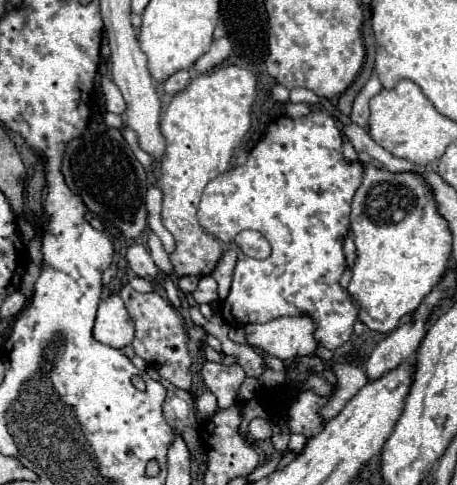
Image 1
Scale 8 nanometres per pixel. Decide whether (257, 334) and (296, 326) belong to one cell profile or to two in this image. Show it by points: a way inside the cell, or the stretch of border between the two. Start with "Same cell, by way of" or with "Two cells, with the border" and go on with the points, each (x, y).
Same cell, by way of (286, 325)

